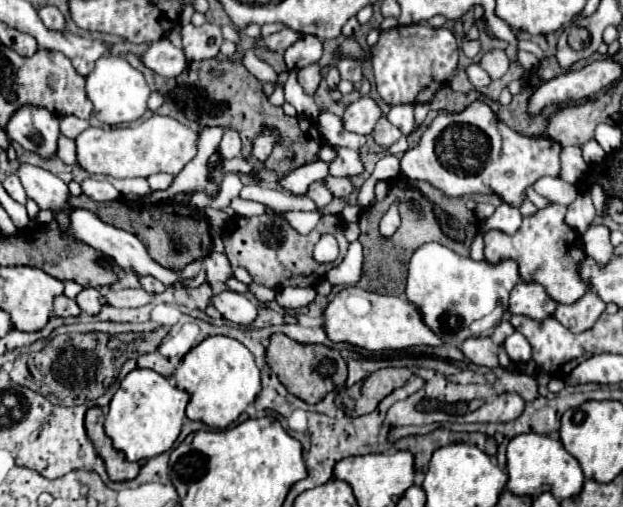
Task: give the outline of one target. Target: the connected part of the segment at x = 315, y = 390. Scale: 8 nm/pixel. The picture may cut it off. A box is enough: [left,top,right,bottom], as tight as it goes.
[266,333,346,403]

